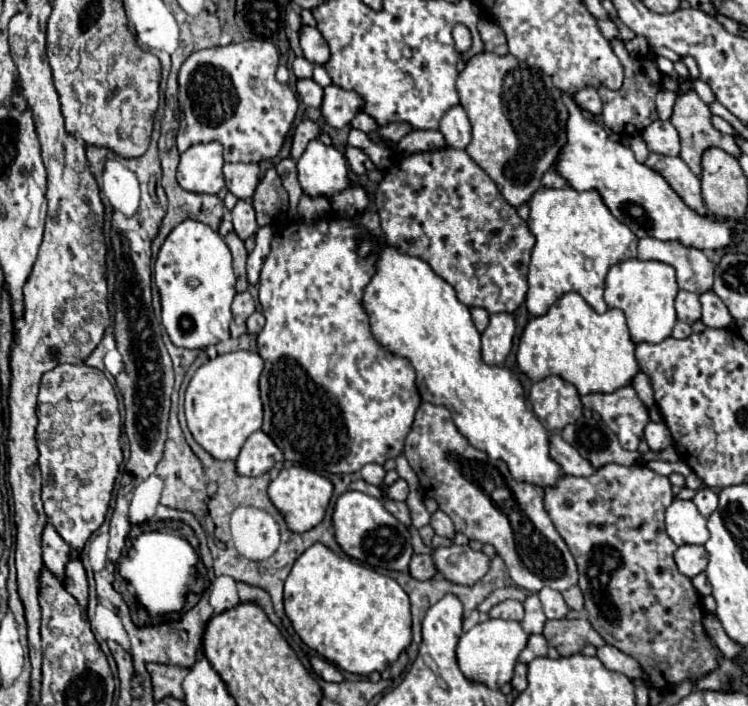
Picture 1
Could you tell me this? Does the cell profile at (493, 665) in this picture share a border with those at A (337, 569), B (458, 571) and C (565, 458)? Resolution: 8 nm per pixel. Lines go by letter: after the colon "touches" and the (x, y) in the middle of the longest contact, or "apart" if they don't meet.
A: apart
B: apart
C: apart

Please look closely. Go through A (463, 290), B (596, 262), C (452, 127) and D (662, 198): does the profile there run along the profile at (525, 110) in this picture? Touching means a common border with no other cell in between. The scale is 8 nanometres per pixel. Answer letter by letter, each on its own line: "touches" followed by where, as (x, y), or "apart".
A: touches (491, 179)
B: touches (533, 194)
C: touches (469, 121)
D: touches (565, 130)

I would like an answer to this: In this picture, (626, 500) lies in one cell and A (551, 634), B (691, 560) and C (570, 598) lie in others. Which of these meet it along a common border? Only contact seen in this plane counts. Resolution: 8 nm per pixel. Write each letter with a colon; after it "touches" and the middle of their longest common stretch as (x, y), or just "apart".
A: touches (596, 630)
B: touches (676, 565)
C: touches (582, 596)

